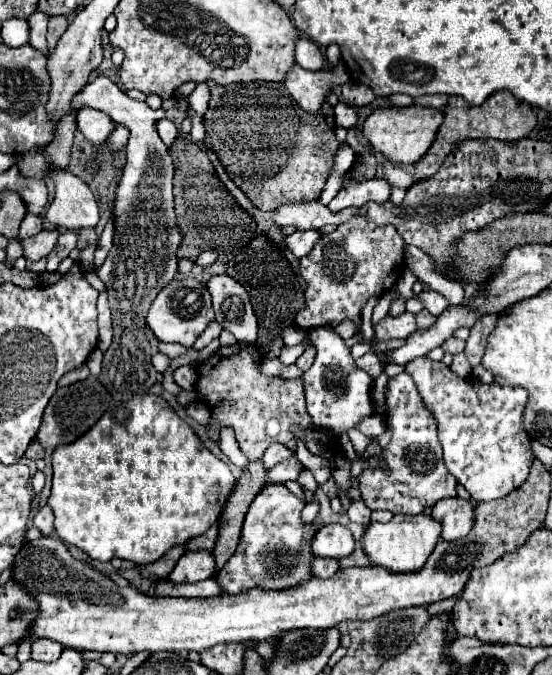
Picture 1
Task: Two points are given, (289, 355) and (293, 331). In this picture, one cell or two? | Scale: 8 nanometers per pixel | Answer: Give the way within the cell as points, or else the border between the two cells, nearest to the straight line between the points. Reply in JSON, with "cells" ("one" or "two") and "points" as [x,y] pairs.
{"cells":"two","points":[[285,346],[294,347],[298,346],[298,344],[306,343]]}

